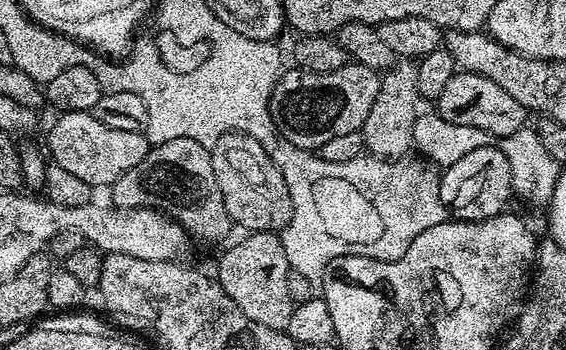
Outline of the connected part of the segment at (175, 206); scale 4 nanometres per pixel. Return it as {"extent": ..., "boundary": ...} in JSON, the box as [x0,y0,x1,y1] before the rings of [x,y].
{"extent":[111,139,231,241],"boundary":[[[171,139],[162,145],[154,145],[149,154],[127,175],[123,175],[111,186],[112,204],[119,209],[160,209],[169,214],[185,228],[186,234],[194,238],[202,237],[205,241],[221,241],[231,230],[231,222],[227,215],[227,207],[223,207],[223,191],[219,191],[219,183],[215,179],[212,152],[206,146],[195,143],[195,139]]]}

